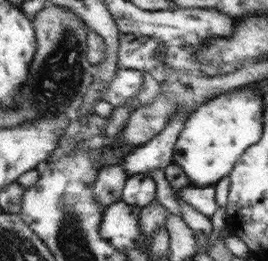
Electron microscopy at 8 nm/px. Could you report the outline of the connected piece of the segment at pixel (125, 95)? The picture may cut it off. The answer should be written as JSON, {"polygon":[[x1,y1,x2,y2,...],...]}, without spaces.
{"polygon":[[120,67,102,91,102,100,113,106,124,106,137,96,143,87,141,70]]}

